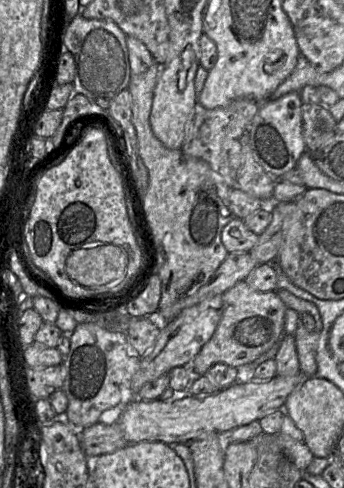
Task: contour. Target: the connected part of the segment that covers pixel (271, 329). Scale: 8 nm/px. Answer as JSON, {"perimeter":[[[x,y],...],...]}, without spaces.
{"perimeter":[[[243,280],[225,291],[222,299],[222,314],[218,326],[211,339],[189,365],[194,376],[205,375],[216,363],[224,363],[235,368],[251,363],[280,343],[286,335],[287,306],[276,291],[260,292]]]}

